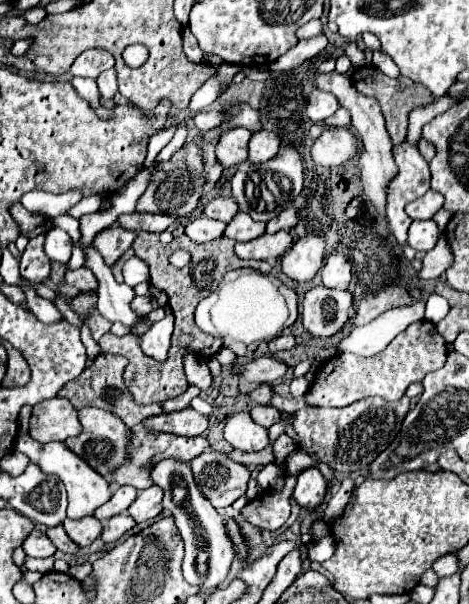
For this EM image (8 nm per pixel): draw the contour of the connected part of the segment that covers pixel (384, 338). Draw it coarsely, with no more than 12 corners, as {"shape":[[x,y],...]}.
{"shape":[[425,302],[391,308],[353,328],[339,350],[379,354],[409,324]]}

